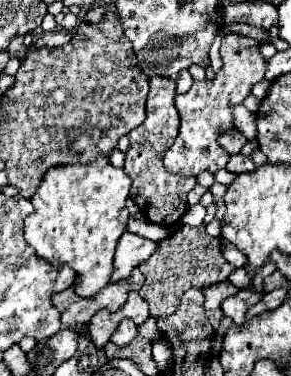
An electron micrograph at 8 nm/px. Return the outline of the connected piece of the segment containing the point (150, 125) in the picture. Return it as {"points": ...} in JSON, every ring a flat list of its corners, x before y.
{"points":[[151,77,151,91,147,99,147,119,141,127,129,133,131,149,125,153,125,173,131,177,131,199,143,211,145,219,155,225,171,227,187,211,187,193,197,185,194,176,174,175,163,167,163,153,173,145,179,133,179,117,175,109,175,83,169,77]]}

